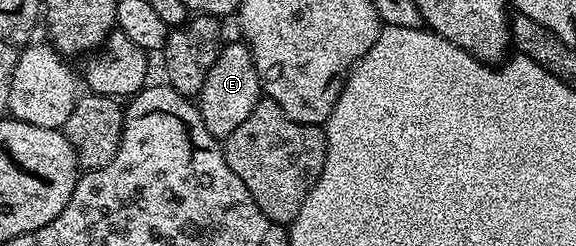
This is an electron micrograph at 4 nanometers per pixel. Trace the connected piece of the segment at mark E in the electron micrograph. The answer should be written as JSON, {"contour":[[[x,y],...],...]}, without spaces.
{"contour":[[[241,40],[223,44],[218,62],[208,71],[208,79],[204,79],[204,87],[198,92],[196,104],[204,119],[204,127],[212,131],[212,135],[224,139],[252,115],[252,111],[262,100],[262,80],[254,66],[252,51]]]}

